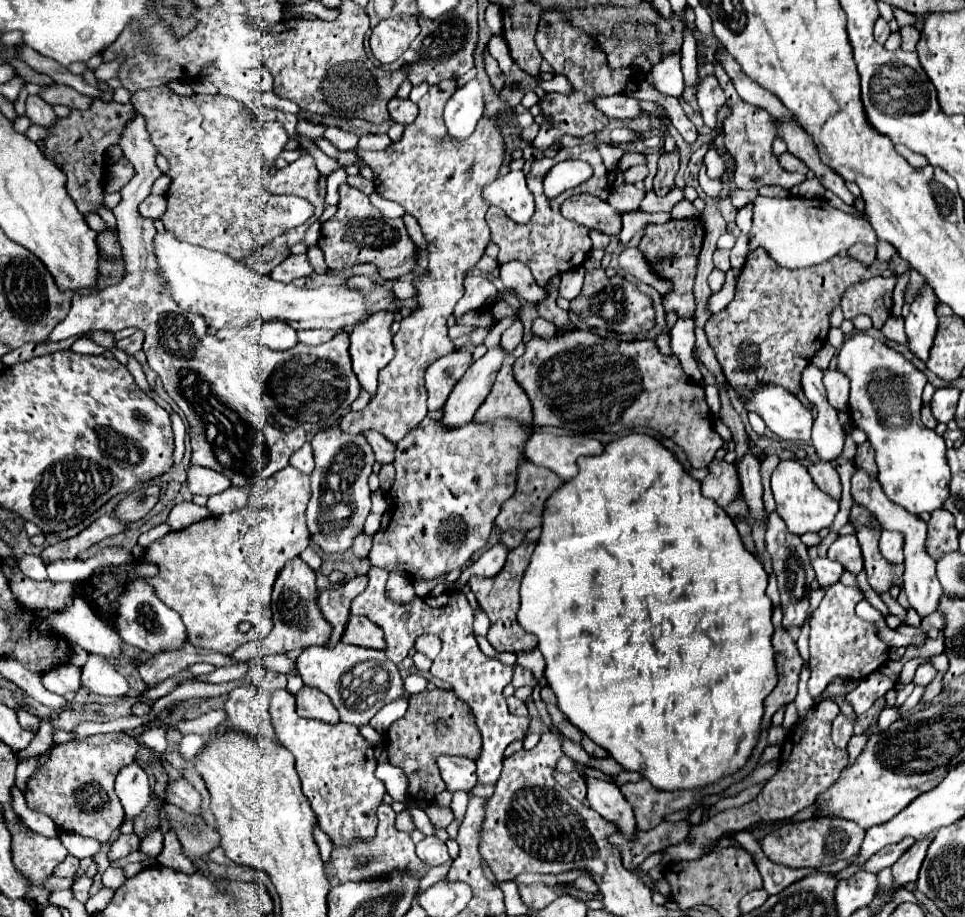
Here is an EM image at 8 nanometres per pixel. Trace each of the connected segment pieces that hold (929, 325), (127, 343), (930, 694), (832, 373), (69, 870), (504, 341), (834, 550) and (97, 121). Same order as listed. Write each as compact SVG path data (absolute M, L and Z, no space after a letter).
M925 285L921 289L921 295L911 305L909 317L905 319L909 351L921 361L927 361L927 353L931 351L931 343L935 339L935 331L939 325L939 319L935 315L935 303L937 297L931 293L931 287Z
M137 331L135 335L131 335L131 337L127 337L127 339L119 339L117 343L115 343L115 347L117 349L123 349L125 353L129 353L129 355L135 355L141 347L143 347L143 331Z
M939 671L936 678L925 687L925 692L920 700L925 705L931 703L933 699L941 692L941 689L939 688L939 682L941 681L942 676L941 674L943 675L944 673Z
M837 369L825 371L825 387L827 387L827 401L837 411L847 411L847 399L849 399L849 379L845 379L843 373Z
M67 855L65 861L55 869L55 875L65 877L65 879L73 878L77 873L77 869L79 869L79 859L73 857L73 855Z
M517 319L501 337L501 345L505 347L505 351L513 351L519 343L521 343L521 337L523 337L523 323Z
M855 535L837 537L837 541L829 547L829 559L839 561L853 575L861 573L861 569L863 569L863 557L861 557L861 549L859 549L857 537Z
M101 99L93 101L93 105L87 111L73 109L69 117L57 119L53 125L47 127L47 139L45 145L45 157L51 159L65 175L67 175L67 193L75 201L77 209L87 213L97 213L97 209L103 205L103 187L105 187L105 151L111 145L117 145L123 127L135 117L135 107L131 103L119 105L119 103L103 103Z

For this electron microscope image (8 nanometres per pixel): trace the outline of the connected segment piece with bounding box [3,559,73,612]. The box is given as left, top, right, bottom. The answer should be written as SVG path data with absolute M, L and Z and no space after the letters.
M3 561L5 575L9 577L9 585L17 601L29 609L51 609L61 612L73 603L73 585L71 583L51 583L33 581L21 573L15 561Z

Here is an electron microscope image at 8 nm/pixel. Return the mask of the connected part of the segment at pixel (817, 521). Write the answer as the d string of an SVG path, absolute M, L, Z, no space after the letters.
M781 461L771 475L771 489L777 501L777 515L785 521L787 529L795 535L803 535L809 531L817 533L823 527L829 527L839 511L839 503L835 503L831 495L815 487L809 471L799 461Z

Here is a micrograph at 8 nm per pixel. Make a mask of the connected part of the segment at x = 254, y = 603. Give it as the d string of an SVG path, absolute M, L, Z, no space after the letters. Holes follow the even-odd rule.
M285 467L259 485L259 493L249 499L247 507L207 517L151 543L145 549L141 563L155 565L159 569L155 577L119 577L113 573L91 575L81 581L81 595L97 615L113 619L119 607L119 595L123 595L127 583L143 579L145 583L151 583L157 597L169 609L181 615L191 645L231 655L237 647L263 639L273 629L271 591L275 575L309 545L305 523L309 497L309 477L295 467ZM241 621L249 621L251 631L239 633L237 625Z

